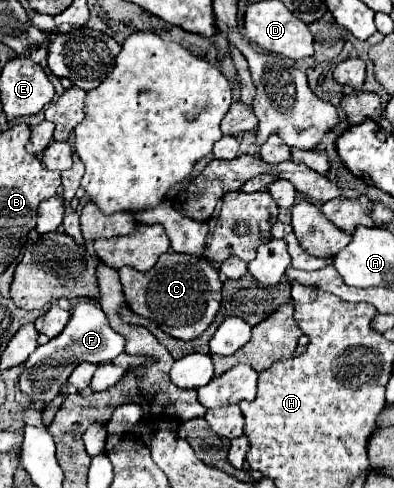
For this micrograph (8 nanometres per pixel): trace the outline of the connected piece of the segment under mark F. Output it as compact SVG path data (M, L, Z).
M77 297L71 301L73 309L71 309L71 319L67 323L67 327L49 343L39 345L27 359L27 365L19 377L19 389L23 393L27 393L33 401L39 403L49 403L59 389L63 387L63 383L67 381L67 377L71 375L71 371L83 363L105 363L111 361L113 357L117 357L119 353L123 353L123 345L125 339L115 333L103 313L103 309L97 305L97 301L87 299L87 297Z

